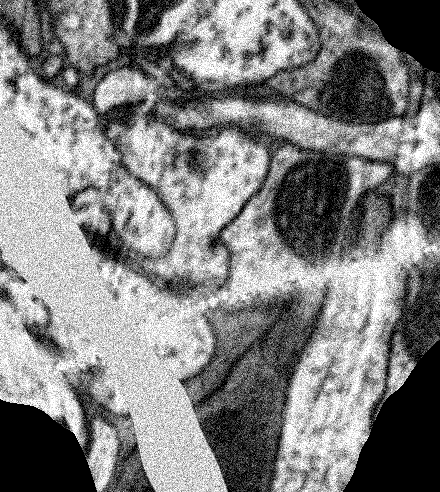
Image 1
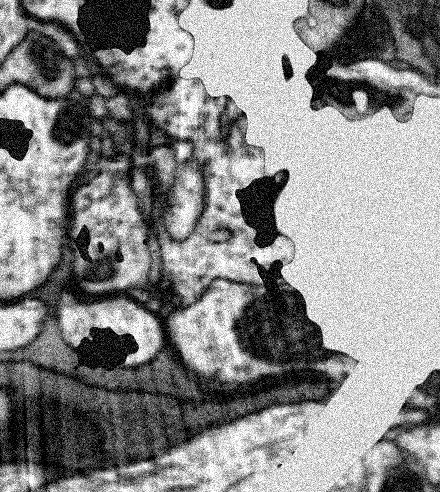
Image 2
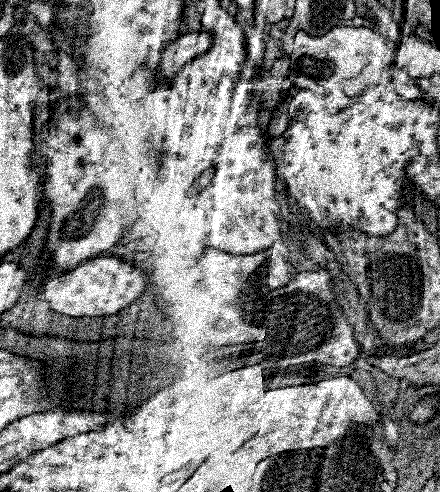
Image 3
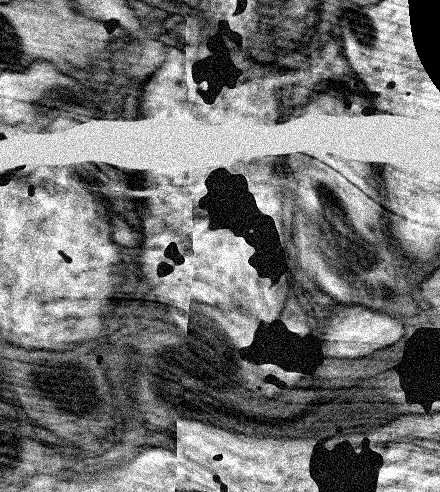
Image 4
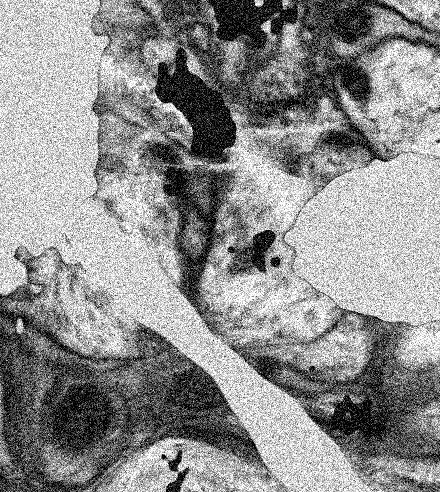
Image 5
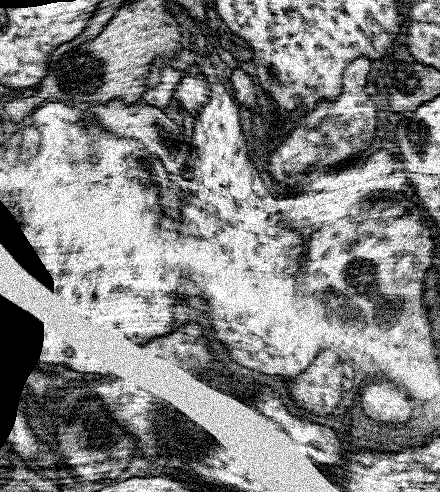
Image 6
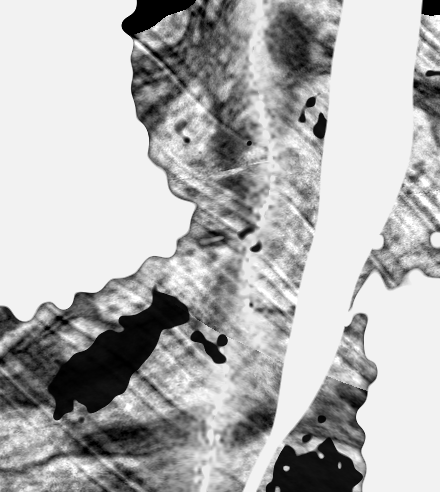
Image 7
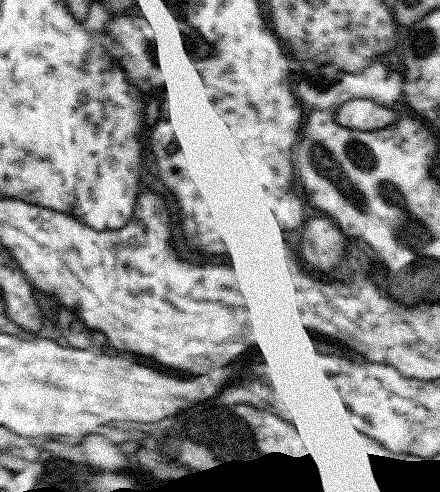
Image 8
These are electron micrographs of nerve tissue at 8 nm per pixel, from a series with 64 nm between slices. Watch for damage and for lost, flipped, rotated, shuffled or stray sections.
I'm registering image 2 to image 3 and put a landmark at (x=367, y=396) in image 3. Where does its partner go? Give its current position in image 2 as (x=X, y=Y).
(x=410, y=457)

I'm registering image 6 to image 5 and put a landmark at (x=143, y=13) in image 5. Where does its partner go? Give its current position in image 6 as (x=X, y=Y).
(x=186, y=52)

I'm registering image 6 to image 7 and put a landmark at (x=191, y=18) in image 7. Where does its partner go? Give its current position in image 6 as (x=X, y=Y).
(x=218, y=11)

